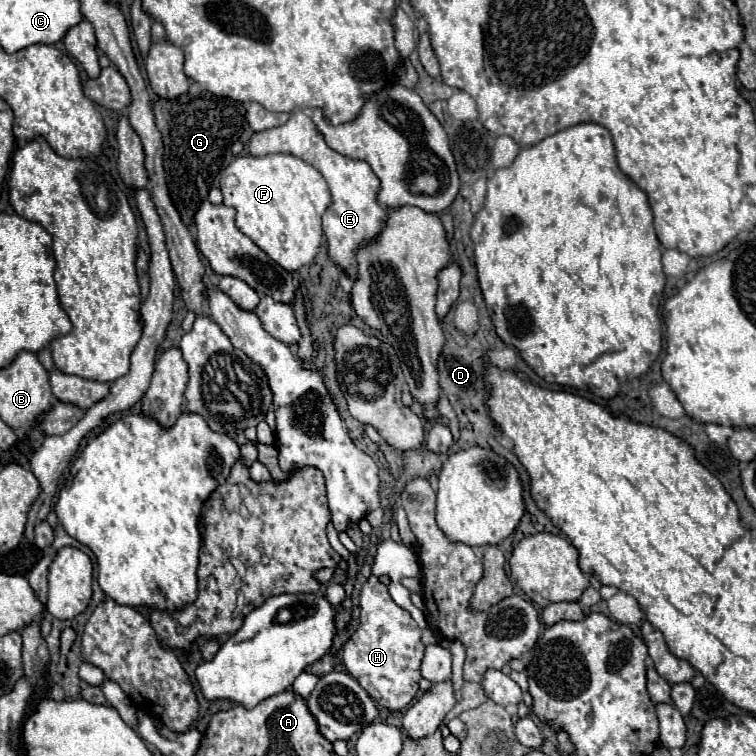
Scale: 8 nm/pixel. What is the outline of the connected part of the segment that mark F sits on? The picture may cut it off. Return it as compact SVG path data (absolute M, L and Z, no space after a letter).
M294 155L236 157L220 177L224 203L236 209L236 227L286 271L310 265L322 243L322 215L332 205L324 177Z

